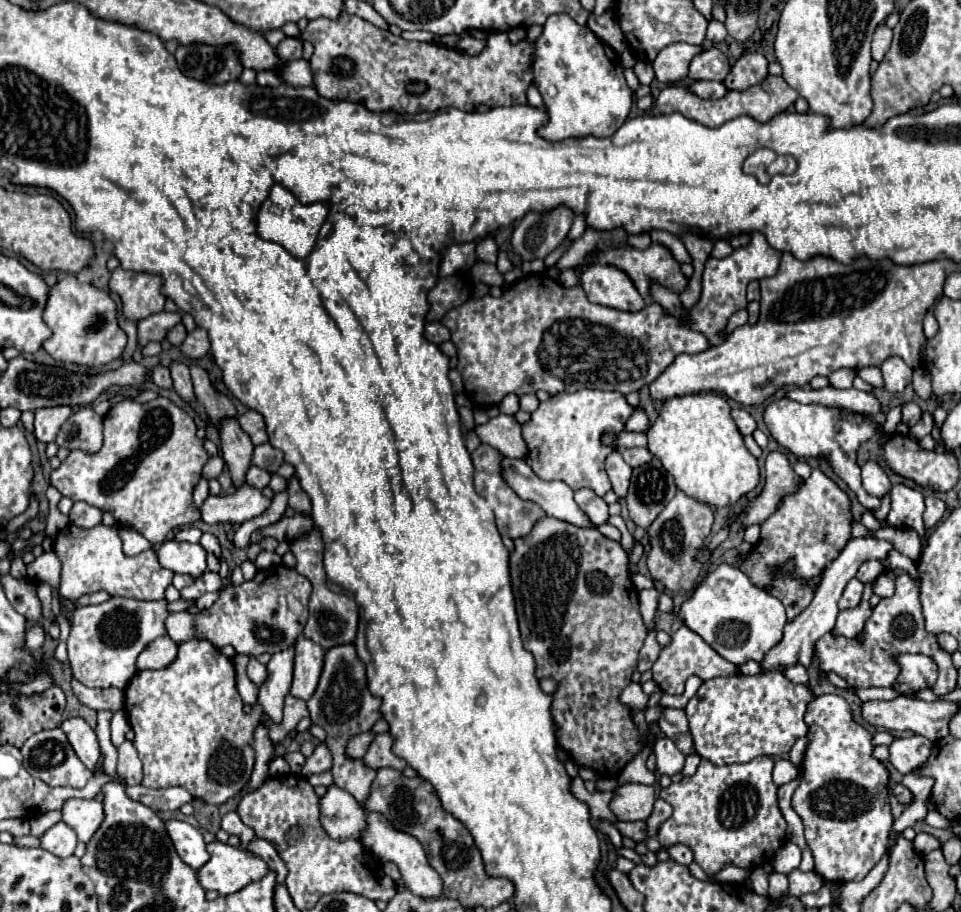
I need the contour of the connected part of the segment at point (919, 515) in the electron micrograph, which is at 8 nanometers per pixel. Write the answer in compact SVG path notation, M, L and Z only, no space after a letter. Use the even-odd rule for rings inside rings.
M896 485L890 491L892 509L886 517L892 527L914 527L922 539L925 534L923 523L924 497L920 491L906 485Z

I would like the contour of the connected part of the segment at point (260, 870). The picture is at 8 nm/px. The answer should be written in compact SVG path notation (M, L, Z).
M212 841L208 843L208 851L210 859L196 875L204 889L214 889L220 895L236 893L268 873L268 865L260 857L250 855L240 847Z

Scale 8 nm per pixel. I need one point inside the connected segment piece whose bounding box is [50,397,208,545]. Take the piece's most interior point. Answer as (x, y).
(151, 459)

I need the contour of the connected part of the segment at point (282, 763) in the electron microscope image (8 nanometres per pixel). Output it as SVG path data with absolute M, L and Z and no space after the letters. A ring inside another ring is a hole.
M276 757L272 763L270 763L270 767L268 767L268 773L272 775L272 777L276 777L276 775L286 775L290 769L288 769L288 761L284 759L284 757Z

